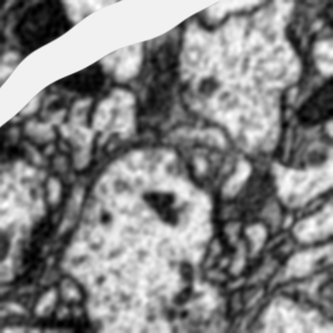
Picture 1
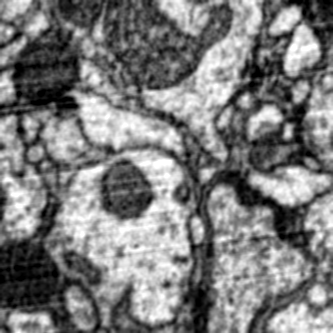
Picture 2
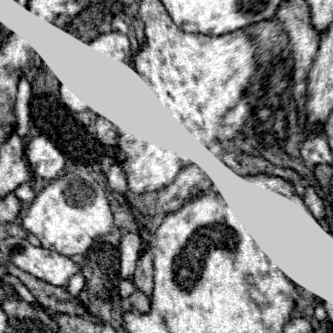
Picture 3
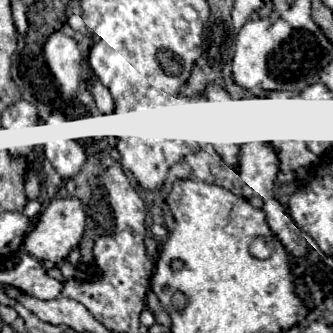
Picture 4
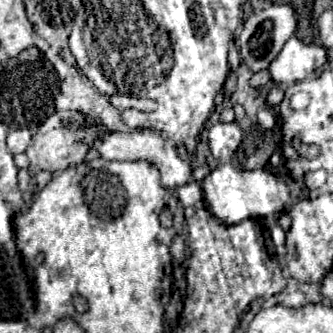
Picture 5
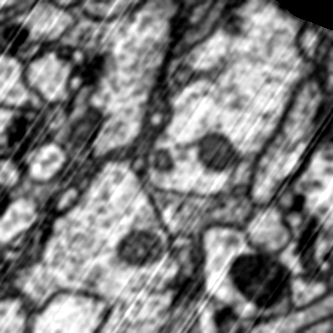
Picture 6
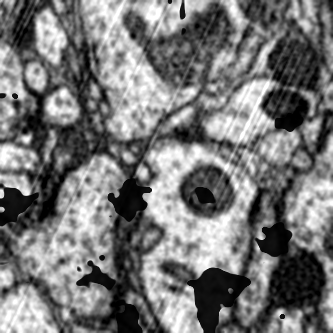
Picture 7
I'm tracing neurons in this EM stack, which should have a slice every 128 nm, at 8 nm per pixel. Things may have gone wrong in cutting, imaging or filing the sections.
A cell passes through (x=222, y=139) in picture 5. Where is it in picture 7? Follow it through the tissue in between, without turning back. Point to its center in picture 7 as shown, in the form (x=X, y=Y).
(x=61, y=109)

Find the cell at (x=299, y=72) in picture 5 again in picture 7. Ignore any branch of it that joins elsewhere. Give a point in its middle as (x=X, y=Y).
(x=50, y=40)

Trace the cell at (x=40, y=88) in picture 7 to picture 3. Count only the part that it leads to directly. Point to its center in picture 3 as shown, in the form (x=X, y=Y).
(x=3, y=178)

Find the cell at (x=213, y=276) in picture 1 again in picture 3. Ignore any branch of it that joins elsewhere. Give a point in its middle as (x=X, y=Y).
(x=139, y=301)

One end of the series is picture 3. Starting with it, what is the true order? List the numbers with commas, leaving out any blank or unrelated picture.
3, 1, 4, 6, 7, 2, 5

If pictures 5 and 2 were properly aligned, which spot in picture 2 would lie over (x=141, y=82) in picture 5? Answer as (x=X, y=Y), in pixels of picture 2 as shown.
(x=162, y=72)

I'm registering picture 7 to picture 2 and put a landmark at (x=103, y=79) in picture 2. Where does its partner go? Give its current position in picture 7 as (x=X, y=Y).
(x=236, y=76)

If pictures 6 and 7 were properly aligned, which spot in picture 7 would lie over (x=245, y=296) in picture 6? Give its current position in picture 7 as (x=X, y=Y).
(x=297, y=80)

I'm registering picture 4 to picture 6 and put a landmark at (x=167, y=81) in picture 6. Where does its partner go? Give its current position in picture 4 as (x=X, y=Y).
(x=155, y=272)

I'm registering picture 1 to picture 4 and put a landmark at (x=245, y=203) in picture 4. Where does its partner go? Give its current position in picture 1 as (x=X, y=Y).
(x=119, y=147)

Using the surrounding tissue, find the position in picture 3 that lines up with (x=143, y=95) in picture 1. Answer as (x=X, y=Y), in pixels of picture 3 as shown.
(x=286, y=88)

